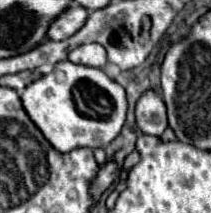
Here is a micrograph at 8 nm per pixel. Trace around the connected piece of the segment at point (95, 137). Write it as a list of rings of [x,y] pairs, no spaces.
[[[60,61],[50,75],[32,81],[20,95],[22,105],[44,137],[62,153],[76,147],[106,147],[126,121],[124,87],[102,69]]]

